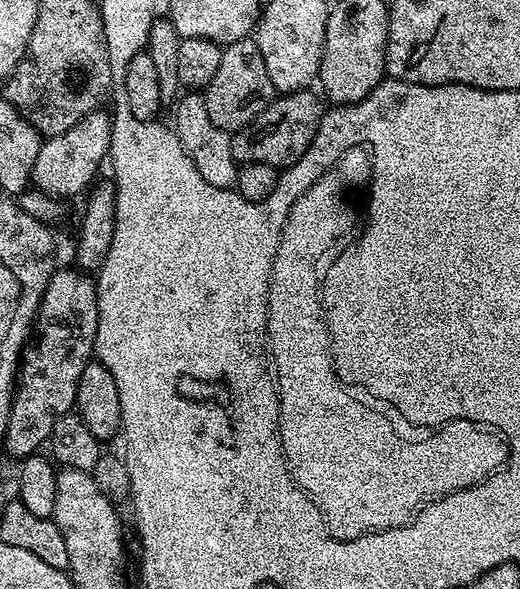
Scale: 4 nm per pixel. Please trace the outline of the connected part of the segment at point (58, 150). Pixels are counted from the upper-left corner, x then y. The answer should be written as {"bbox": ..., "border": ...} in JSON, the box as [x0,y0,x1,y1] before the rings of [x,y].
{"bbox":[32,110,111,199],"border":[[[94,110],[60,136],[46,138],[35,159],[32,184],[59,199],[70,199],[81,191],[83,193],[94,182],[101,161],[108,158],[111,121],[108,112]]]}

